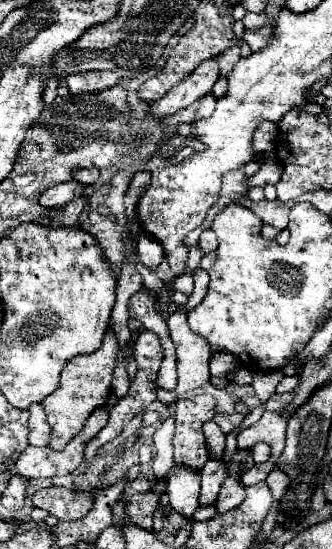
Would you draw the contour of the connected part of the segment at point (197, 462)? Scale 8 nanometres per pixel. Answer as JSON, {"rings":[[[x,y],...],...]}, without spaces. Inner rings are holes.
{"rings":[[[199,394],[189,400],[177,400],[177,420],[175,420],[175,462],[189,466],[193,470],[201,470],[209,460],[203,424],[215,418],[215,398],[209,394]]]}

